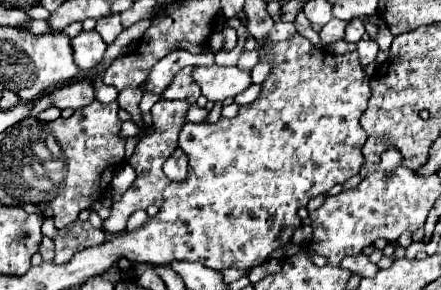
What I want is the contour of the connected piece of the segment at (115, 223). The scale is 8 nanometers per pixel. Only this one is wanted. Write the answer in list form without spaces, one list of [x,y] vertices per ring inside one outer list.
[[[159,99],[153,109],[151,109],[151,117],[153,117],[153,133],[151,135],[145,135],[139,139],[137,147],[135,147],[135,153],[131,155],[129,159],[129,165],[135,169],[137,173],[137,179],[133,181],[133,185],[127,189],[127,193],[119,199],[119,201],[113,201],[111,205],[111,213],[109,217],[103,221],[103,229],[109,231],[109,233],[121,233],[125,231],[125,225],[127,225],[127,219],[133,211],[137,209],[147,209],[151,205],[155,207],[161,207],[163,205],[163,189],[169,185],[167,181],[167,175],[163,173],[163,163],[171,157],[171,153],[177,149],[177,137],[179,137],[179,131],[183,129],[183,125],[187,123],[185,121],[185,115],[189,111],[189,103],[187,101],[167,101],[167,99]]]

